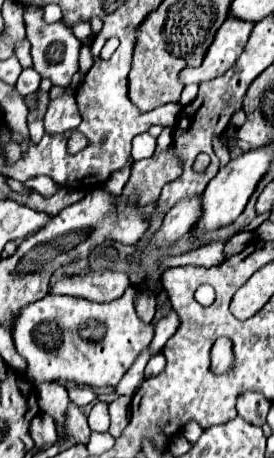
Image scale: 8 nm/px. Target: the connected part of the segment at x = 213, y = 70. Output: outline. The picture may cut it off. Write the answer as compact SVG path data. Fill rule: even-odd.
M226 20L216 32L214 42L204 56L204 62L198 68L184 68L178 76L180 82L188 86L192 82L200 84L204 80L222 76L240 56L244 44L248 42L250 32L252 32L252 22Z

